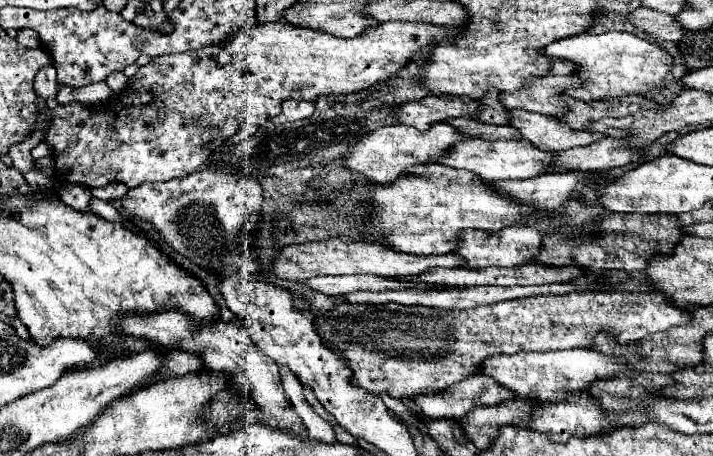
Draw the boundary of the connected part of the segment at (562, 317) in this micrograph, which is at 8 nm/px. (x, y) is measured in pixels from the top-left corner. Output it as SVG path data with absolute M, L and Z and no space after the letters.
M596 291L596 293L568 293L568 295L540 295L524 297L520 301L504 301L488 307L474 309L430 309L422 305L340 305L318 319L320 335L326 343L344 349L348 365L354 371L352 383L370 393L388 393L390 397L414 399L418 393L442 393L448 385L466 377L474 377L478 361L494 353L520 353L520 351L548 351L564 347L588 347L594 343L596 333L608 331L620 345L640 343L644 337L670 327L686 327L692 321L692 311L678 307L664 293L628 293L628 291Z

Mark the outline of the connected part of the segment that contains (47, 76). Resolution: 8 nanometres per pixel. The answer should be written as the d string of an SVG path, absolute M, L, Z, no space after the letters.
M44 65L34 79L34 89L36 95L42 99L56 99L60 83L56 81L56 69L52 65Z

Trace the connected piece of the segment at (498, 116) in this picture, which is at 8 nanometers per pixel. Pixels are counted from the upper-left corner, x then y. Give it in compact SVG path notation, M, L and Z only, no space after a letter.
M490 89L490 93L486 93L486 97L480 101L480 117L476 117L478 121L484 123L494 123L494 125L508 125L510 123L510 111L498 101L498 97L502 95L502 91L498 89Z

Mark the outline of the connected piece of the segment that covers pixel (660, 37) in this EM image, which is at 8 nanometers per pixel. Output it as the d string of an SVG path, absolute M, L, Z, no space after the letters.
M640 7L630 15L630 21L644 33L650 33L656 37L656 41L680 41L688 29L682 29L676 21L676 17L658 13L654 9Z

